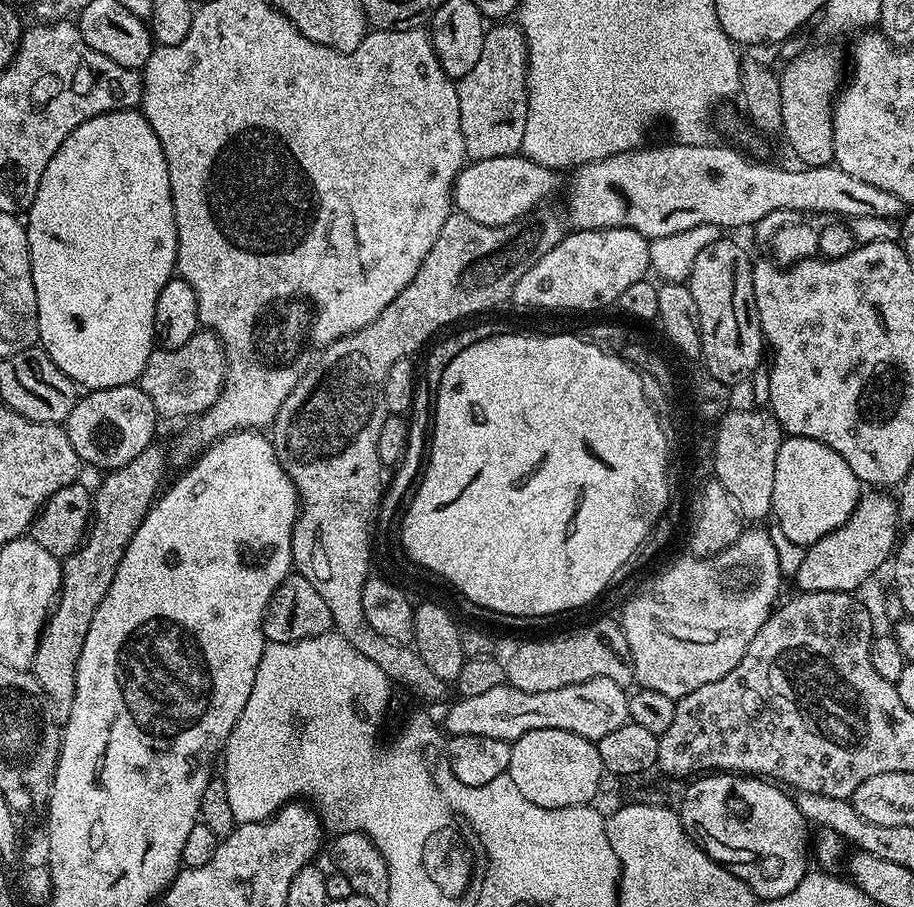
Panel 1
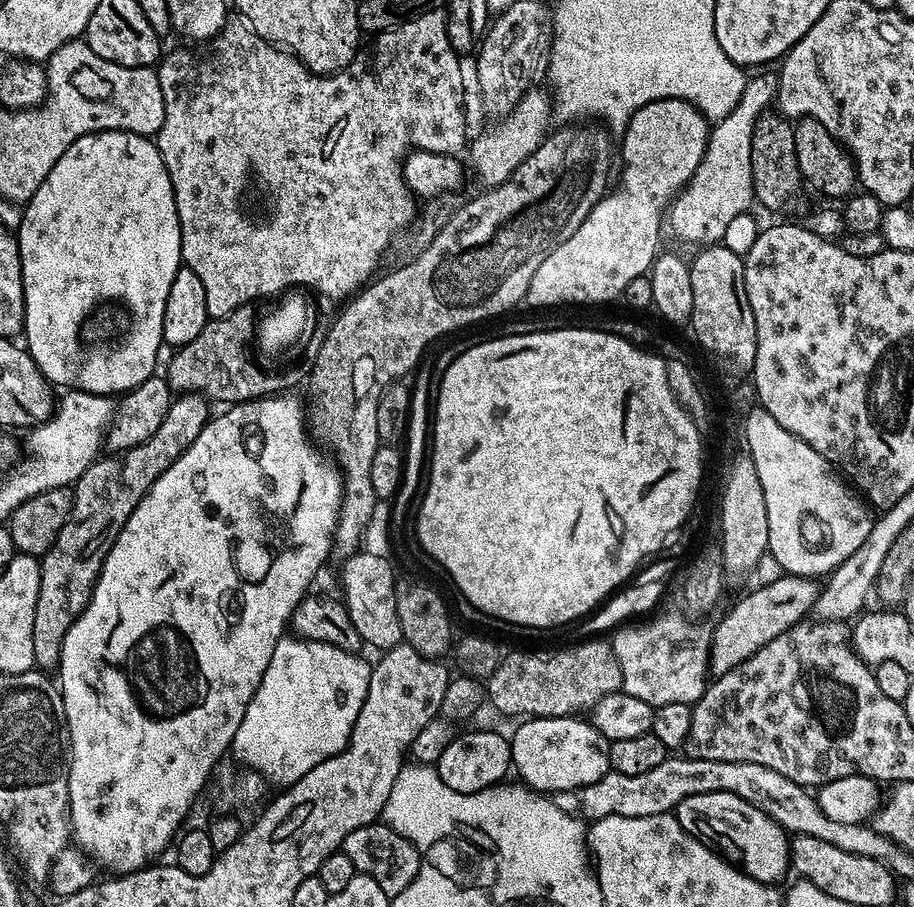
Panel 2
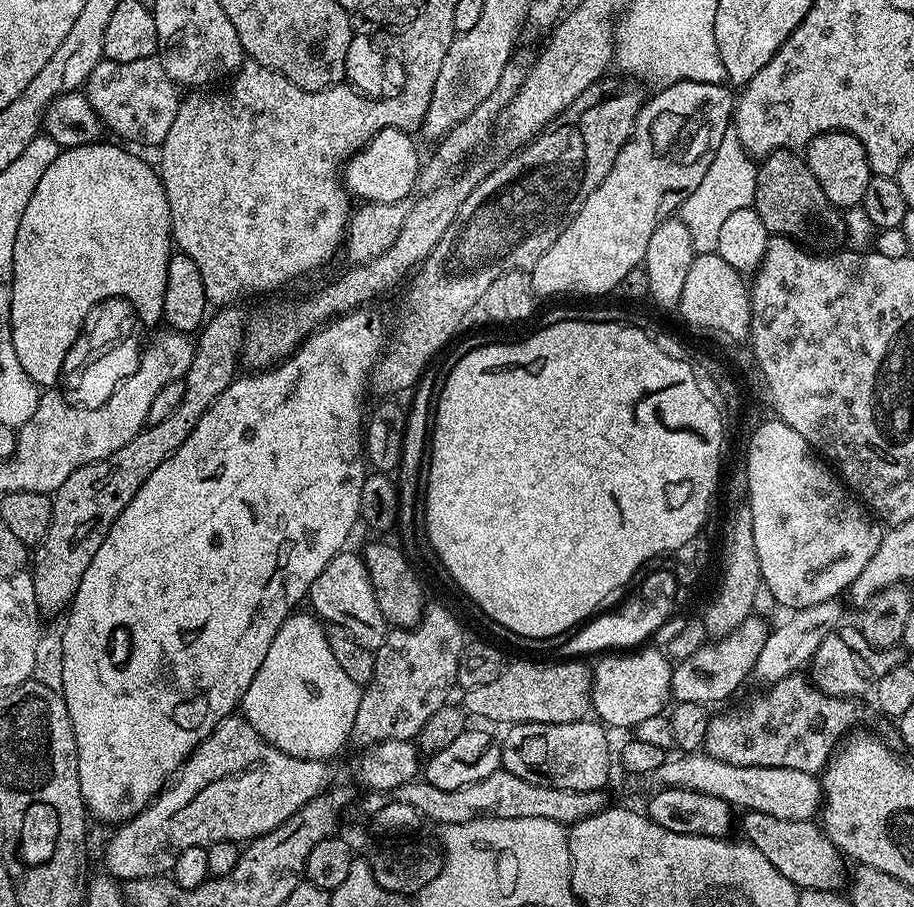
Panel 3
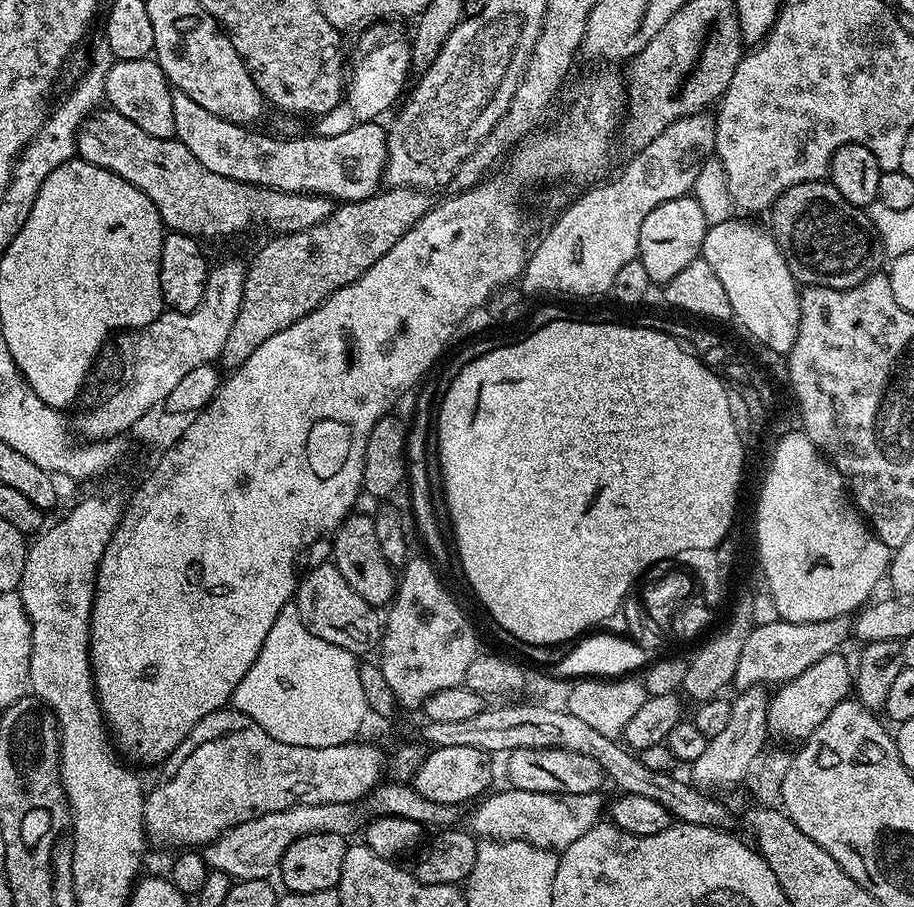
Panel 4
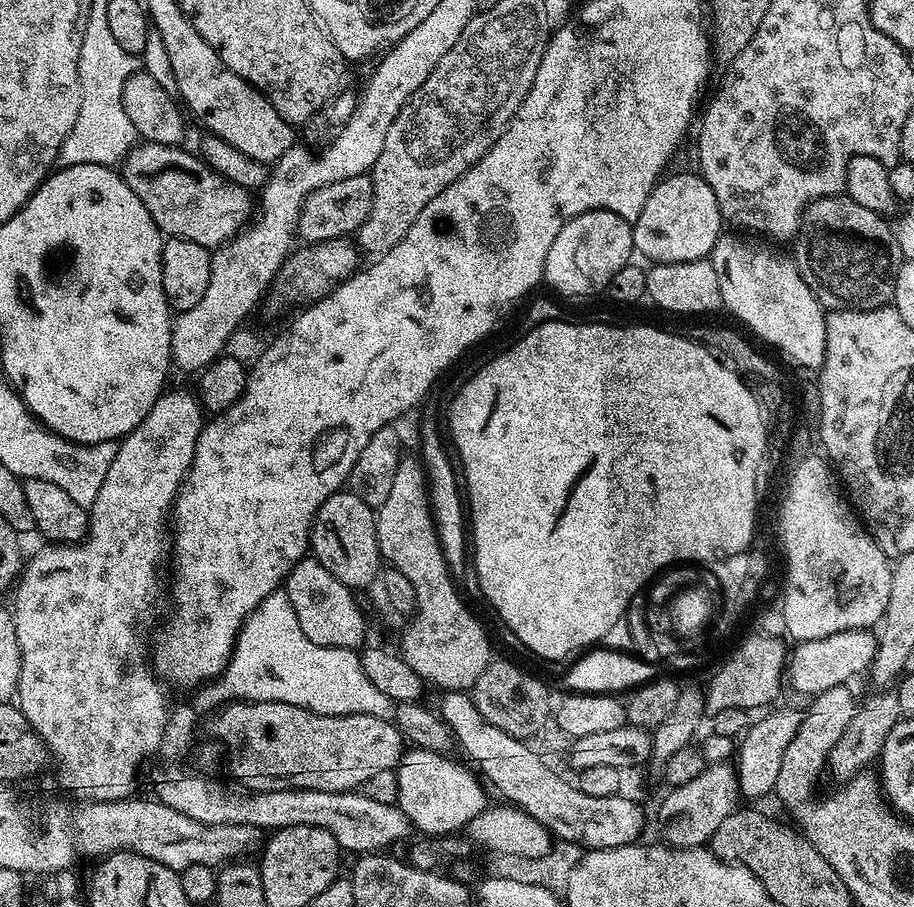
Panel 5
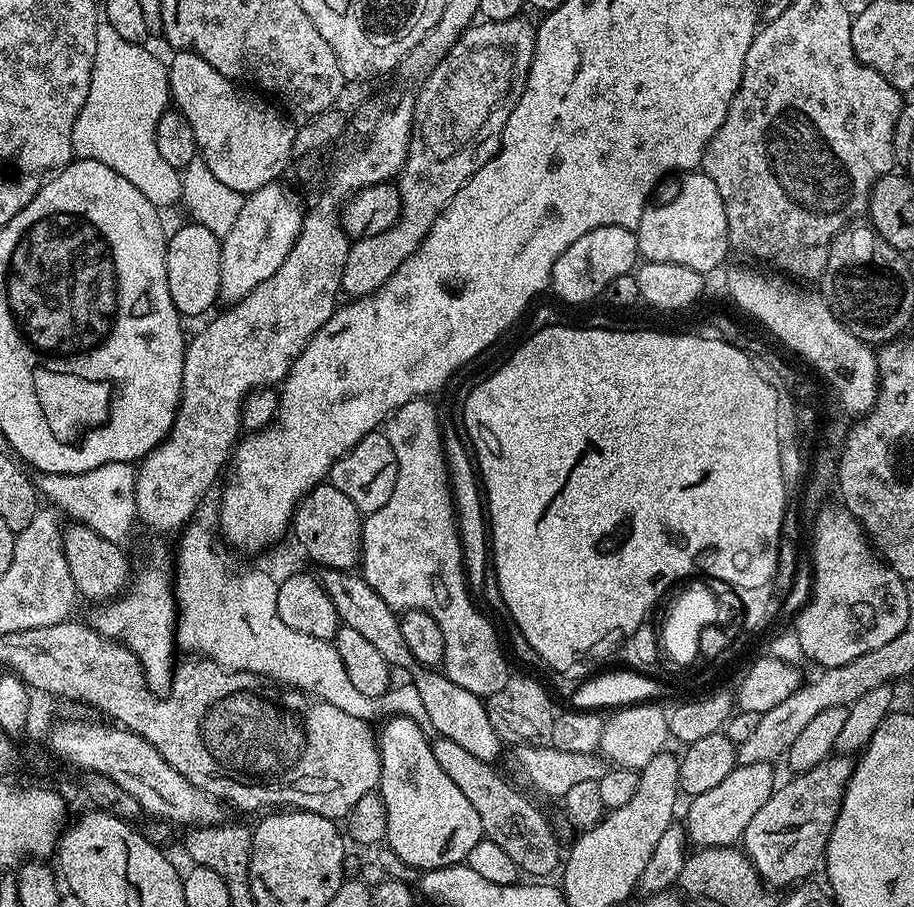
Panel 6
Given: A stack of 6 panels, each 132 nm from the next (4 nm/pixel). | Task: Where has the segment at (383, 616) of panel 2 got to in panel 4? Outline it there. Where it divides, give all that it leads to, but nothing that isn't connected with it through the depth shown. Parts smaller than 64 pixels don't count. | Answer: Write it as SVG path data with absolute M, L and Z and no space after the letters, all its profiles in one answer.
M331 562L320 564L310 569L296 587L294 603L298 606L298 614L310 630L322 642L330 642L334 646L342 646L342 650L350 650L363 654L377 647L382 639L382 616L375 607L367 604L354 590L350 590L350 582L342 578L342 574Z

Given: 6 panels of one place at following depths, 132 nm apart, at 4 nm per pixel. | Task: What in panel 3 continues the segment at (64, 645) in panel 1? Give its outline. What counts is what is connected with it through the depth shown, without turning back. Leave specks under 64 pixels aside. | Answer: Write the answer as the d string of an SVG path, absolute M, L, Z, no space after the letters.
M224 306L213 311L195 337L190 370L183 379L182 402L178 402L177 408L163 422L148 424L144 427L137 436L130 438L130 442L126 442L126 446L122 446L122 450L114 450L114 454L74 470L74 474L70 474L70 478L66 478L66 482L62 482L62 486L56 489L52 496L50 530L46 530L46 538L42 538L42 542L36 545L34 555L30 560L34 598L40 607L41 617L56 616L60 611L61 615L71 605L72 600L76 597L78 586L82 582L82 574L86 574L86 566L94 562L94 554L98 554L98 546L102 546L118 514L122 514L122 510L132 501L134 494L138 494L142 482L146 482L146 478L150 478L150 474L158 470L161 462L173 456L178 446L182 446L182 442L190 438L202 414L206 414L206 410L210 410L210 406L214 406L214 402L218 402L220 395L231 386L233 380L237 379L236 364L238 368L238 357L244 347L245 323L246 312L243 312L240 306Z

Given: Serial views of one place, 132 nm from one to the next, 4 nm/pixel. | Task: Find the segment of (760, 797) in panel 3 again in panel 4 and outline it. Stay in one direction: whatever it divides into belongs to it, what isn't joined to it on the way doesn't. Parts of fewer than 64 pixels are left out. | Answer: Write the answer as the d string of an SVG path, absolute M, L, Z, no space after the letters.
M511 786L505 792L493 791L479 803L469 818L467 827L477 837L490 840L525 840L539 848L563 850L570 842L578 842L586 830L601 823L606 812L603 791L590 794L570 794L569 792L531 792Z

